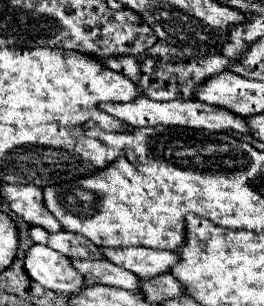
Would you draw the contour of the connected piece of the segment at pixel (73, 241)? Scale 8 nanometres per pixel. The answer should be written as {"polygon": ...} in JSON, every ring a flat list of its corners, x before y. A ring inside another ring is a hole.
{"polygon":[[31,226,29,236,35,244,45,244,61,254,65,254,67,258,83,258,83,260,105,260,105,256,101,256,101,250,95,244,89,244,89,240,85,240,85,236,77,236,75,232,45,232,41,226]]}

